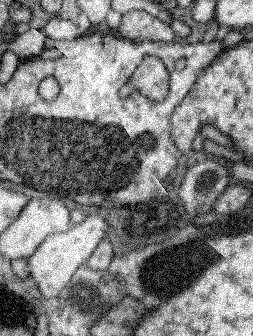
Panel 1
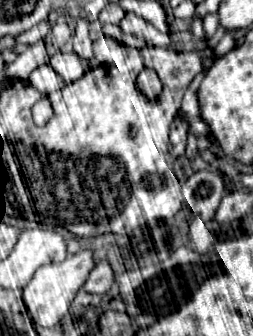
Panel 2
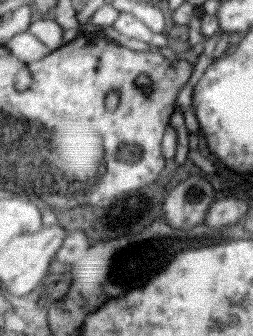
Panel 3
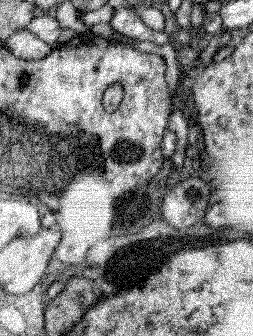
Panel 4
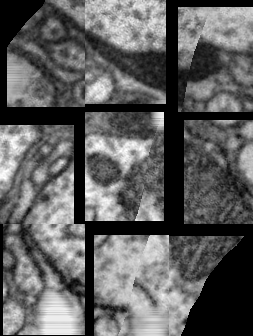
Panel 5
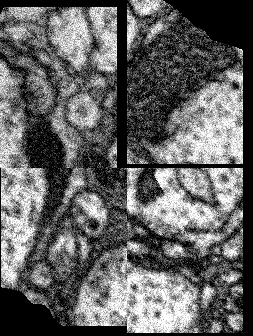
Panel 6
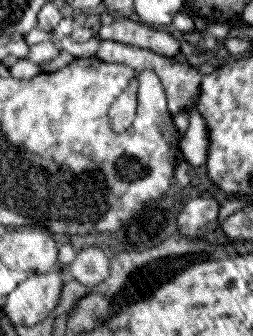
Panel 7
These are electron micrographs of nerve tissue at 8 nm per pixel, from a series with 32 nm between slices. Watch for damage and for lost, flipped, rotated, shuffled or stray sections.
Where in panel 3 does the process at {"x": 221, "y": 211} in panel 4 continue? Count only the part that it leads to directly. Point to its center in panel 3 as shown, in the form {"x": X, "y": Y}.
{"x": 227, "y": 212}

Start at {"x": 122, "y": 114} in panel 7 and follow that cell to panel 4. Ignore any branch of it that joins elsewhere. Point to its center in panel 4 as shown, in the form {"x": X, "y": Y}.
{"x": 114, "y": 94}

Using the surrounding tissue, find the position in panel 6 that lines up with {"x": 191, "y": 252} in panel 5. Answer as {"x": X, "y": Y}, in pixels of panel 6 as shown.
{"x": 205, "y": 61}

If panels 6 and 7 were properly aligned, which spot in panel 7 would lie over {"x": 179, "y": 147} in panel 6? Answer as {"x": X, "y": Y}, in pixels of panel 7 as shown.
{"x": 98, "y": 142}

